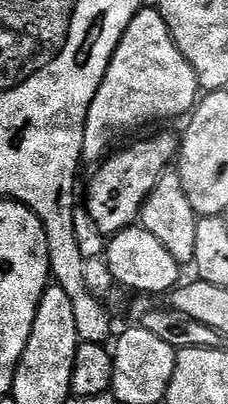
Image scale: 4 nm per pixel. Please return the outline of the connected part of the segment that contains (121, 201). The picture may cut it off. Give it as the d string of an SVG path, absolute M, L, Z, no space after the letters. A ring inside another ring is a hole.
M158 134L155 138L146 138L143 142L134 142L127 150L115 149L113 153L102 159L98 170L90 178L90 183L85 183L84 194L86 190L86 214L90 217L90 222L105 236L113 236L121 230L128 229L139 221L142 205L148 200L152 188L160 180L160 176L175 161L176 155L180 149L180 142L177 137L173 138L170 134Z

